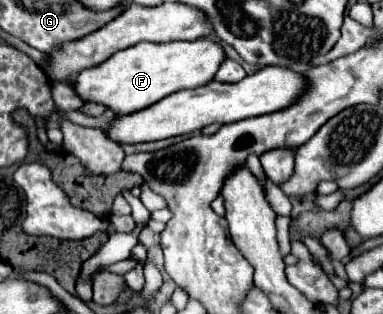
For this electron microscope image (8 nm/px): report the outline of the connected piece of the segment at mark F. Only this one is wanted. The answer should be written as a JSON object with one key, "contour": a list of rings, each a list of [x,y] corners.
{"contour":[[[205,37],[195,41],[137,43],[115,53],[105,63],[81,71],[73,83],[73,89],[83,101],[91,99],[107,105],[117,115],[129,115],[161,101],[175,91],[207,85],[209,81],[213,81],[219,65],[225,59],[227,55],[221,43]]]}

